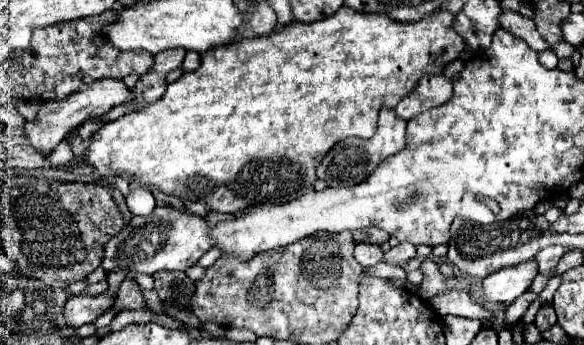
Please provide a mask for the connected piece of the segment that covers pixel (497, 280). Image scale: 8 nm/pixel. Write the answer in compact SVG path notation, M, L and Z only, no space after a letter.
M528 260L512 268L502 268L482 282L482 296L492 304L510 306L520 294L524 294L530 288L536 274L538 268L534 260Z

